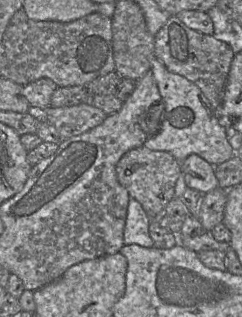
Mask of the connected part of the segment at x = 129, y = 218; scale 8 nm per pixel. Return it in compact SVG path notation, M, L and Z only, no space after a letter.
M130 197L123 232L124 245L137 244L145 248L154 247L154 242L149 235L150 220L141 204Z

